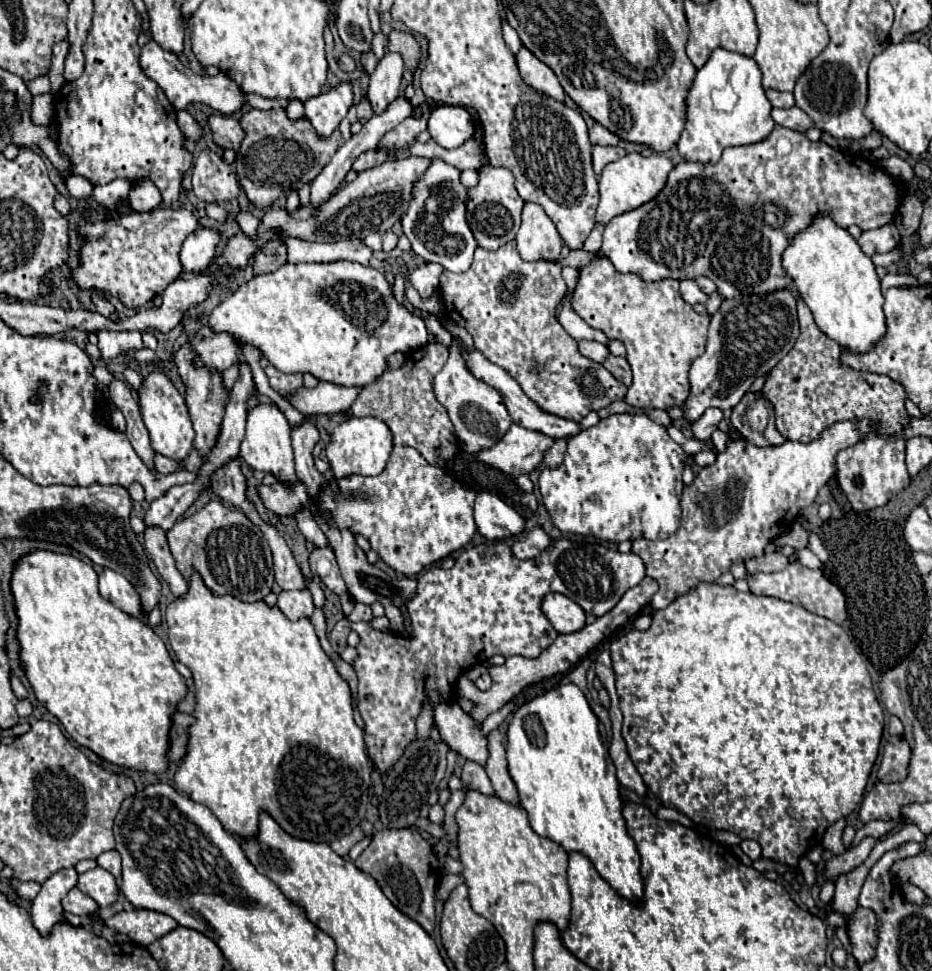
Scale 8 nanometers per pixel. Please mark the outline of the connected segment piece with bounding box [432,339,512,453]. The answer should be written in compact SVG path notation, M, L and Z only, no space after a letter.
M454 339L450 345L450 357L446 361L446 365L442 367L440 373L436 373L434 377L434 395L436 401L446 409L452 425L454 425L454 435L460 441L460 447L464 451L476 453L480 449L492 447L512 425L512 419L504 407L504 401L500 397L500 393L486 385L484 381L476 379L464 365L464 359L460 357L460 341Z

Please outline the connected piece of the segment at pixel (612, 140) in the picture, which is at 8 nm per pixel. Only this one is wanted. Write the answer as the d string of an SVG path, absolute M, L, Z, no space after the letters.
M598 123L588 129L588 135L590 135L592 145L618 145L618 137L612 135L608 129L604 129Z

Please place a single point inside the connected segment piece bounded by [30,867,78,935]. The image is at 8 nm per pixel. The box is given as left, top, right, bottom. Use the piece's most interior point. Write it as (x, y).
(46, 911)

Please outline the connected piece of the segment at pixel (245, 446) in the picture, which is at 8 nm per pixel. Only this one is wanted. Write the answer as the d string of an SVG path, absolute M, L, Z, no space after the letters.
M256 405L250 413L248 413L248 425L246 425L246 437L242 441L240 447L240 455L242 459L258 469L258 471L266 471L272 473L278 481L286 483L286 485L296 485L296 469L294 469L294 455L292 455L292 445L290 445L290 425L286 421L286 417L278 411L276 405Z

